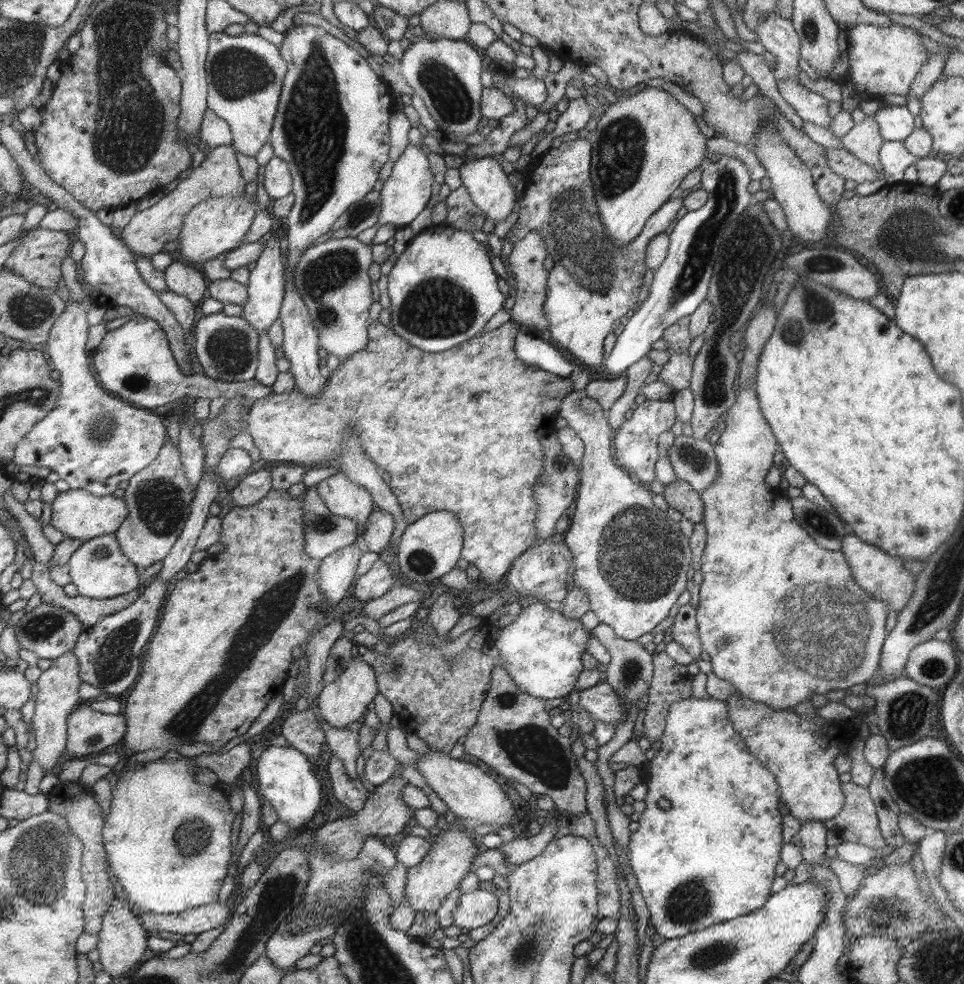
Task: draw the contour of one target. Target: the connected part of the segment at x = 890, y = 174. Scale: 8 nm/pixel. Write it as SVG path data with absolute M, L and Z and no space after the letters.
M888 142L878 160L883 166L882 176L887 180L887 184L892 184L902 182L904 170L919 159L913 156L902 142Z

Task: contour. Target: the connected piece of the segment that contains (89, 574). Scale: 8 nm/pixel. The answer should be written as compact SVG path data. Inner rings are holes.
M117 534L100 536L88 541L69 563L73 583L78 586L80 594L90 598L116 598L138 590L142 586L140 570L122 553L121 541Z

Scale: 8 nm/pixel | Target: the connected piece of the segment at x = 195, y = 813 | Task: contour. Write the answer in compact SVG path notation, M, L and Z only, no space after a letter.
M188 757L161 758L139 765L122 770L112 790L113 803L104 832L113 872L124 890L121 898L136 910L163 915L216 902L233 856L232 824L236 814L229 797L217 791L215 786L196 781L194 773L197 767Z

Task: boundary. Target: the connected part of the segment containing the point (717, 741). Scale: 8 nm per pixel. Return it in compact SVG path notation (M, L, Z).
M714 697L680 699L669 708L668 723L665 732L660 738L661 746L658 754L644 765L640 766L642 782L648 787L645 799L645 809L639 818L639 827L632 831L628 842L628 858L630 866L636 876L642 896L650 913L649 922L653 924L655 932L665 939L680 938L704 928L712 927L727 920L749 915L760 910L768 902L772 894L771 886L776 878L776 867L780 862L782 850L782 814L778 812L778 781L770 770L766 770L756 754L745 743L741 733L737 731L729 717L729 704Z

